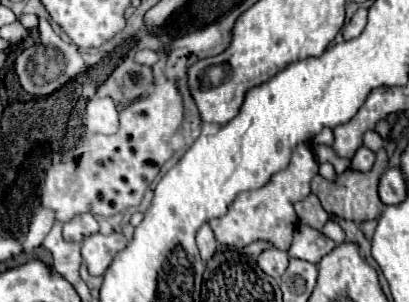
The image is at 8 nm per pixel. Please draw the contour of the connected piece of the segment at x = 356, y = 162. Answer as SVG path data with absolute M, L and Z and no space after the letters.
M360 147L358 151L356 151L356 155L352 157L352 169L356 169L356 171L368 171L372 165L374 165L374 151L370 151L368 147Z

